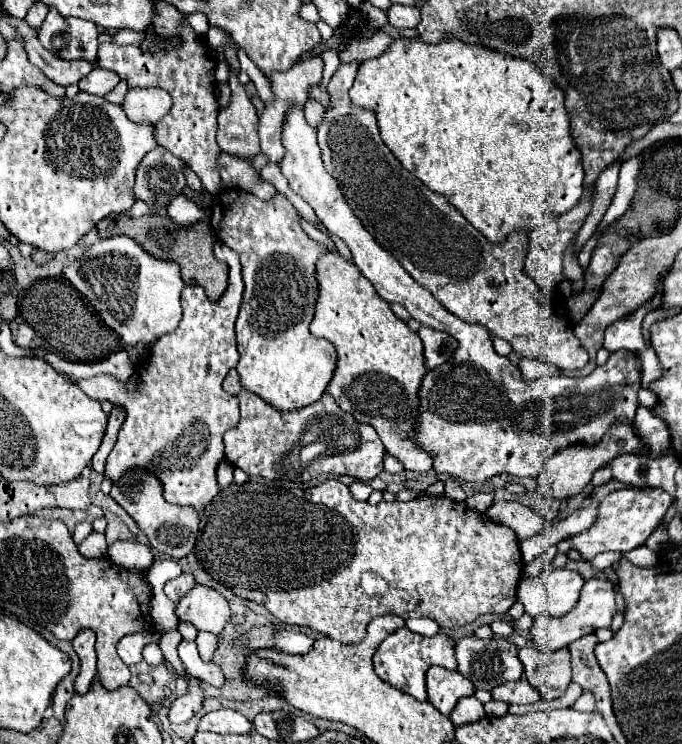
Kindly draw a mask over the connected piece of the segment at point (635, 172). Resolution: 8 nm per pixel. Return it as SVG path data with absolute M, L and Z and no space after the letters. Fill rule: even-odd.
M643 152L637 154L637 156L631 156L629 160L623 162L615 198L613 198L611 206L607 208L607 212L603 214L601 222L597 224L595 234L605 232L607 226L609 226L611 222L615 222L617 218L621 218L621 216L625 214L625 210L629 208L629 200L633 198L633 194L635 194L635 190L637 190L637 180L639 180L639 174L641 174L641 158L643 158Z

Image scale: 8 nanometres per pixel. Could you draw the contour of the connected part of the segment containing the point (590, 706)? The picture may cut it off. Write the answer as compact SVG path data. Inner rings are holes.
M583 692L573 708L575 710L583 710L583 712L591 712L591 710L595 710L595 698L589 692Z

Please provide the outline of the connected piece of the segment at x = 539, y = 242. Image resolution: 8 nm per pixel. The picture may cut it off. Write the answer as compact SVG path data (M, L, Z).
M593 192L589 196L589 200L585 202L585 206L575 206L573 210L569 210L567 214L559 216L557 220L535 228L529 234L529 248L525 254L525 272L541 286L541 288L553 288L563 280L563 254L567 250L567 246L575 240L579 228L583 226L585 218L591 212L591 204L593 204Z

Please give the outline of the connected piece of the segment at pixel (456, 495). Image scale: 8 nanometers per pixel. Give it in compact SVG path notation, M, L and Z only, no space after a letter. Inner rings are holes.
M447 480L447 498L455 500L455 502L465 502L465 492L463 488L455 482L455 480Z

